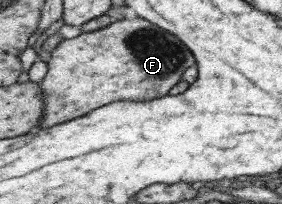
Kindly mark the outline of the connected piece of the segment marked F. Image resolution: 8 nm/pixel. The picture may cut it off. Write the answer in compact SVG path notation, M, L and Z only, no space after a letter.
M136 16L133 19L115 20L103 29L82 32L73 39L62 39L50 52L47 60L47 72L39 81L43 115L35 131L38 128L52 127L58 123L64 123L69 119L95 110L102 105L108 105L112 101L148 101L152 97L162 97L168 93L173 85L181 80L182 72L187 67L195 65L191 51L186 49L174 35L160 30L160 27Z

